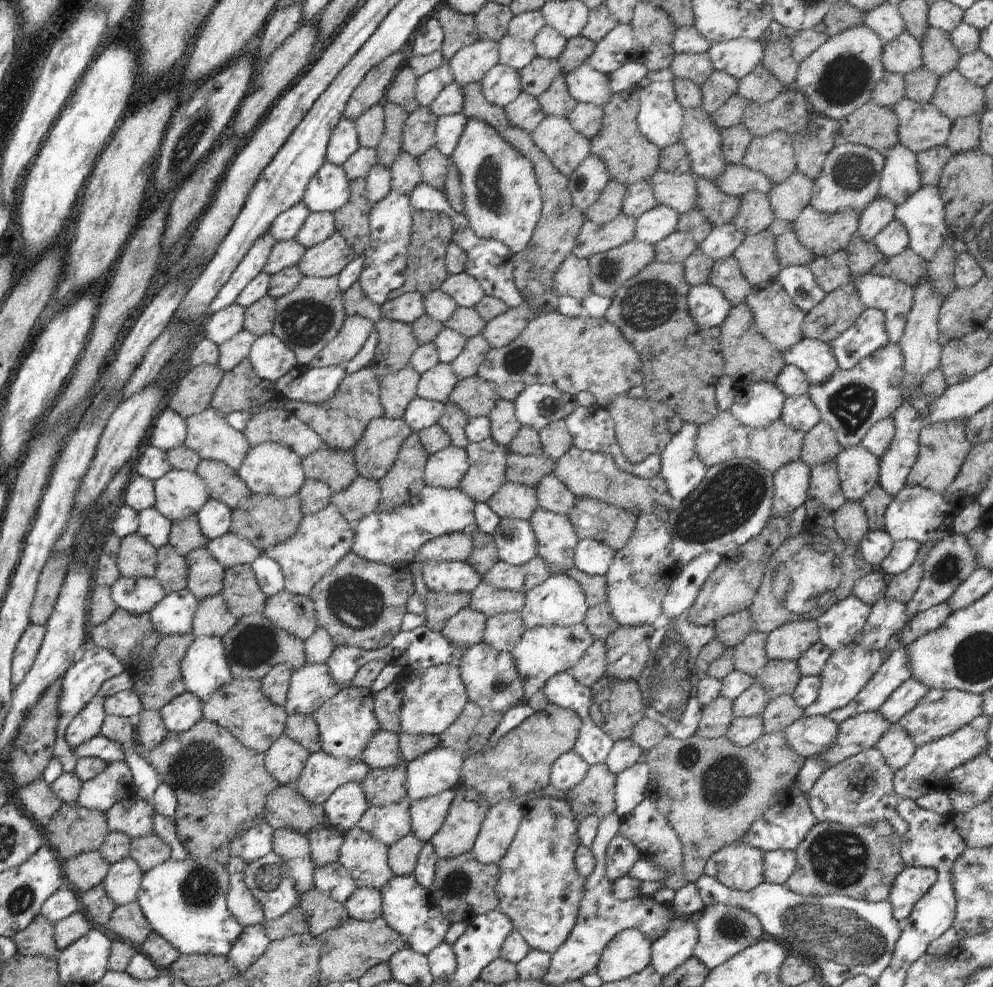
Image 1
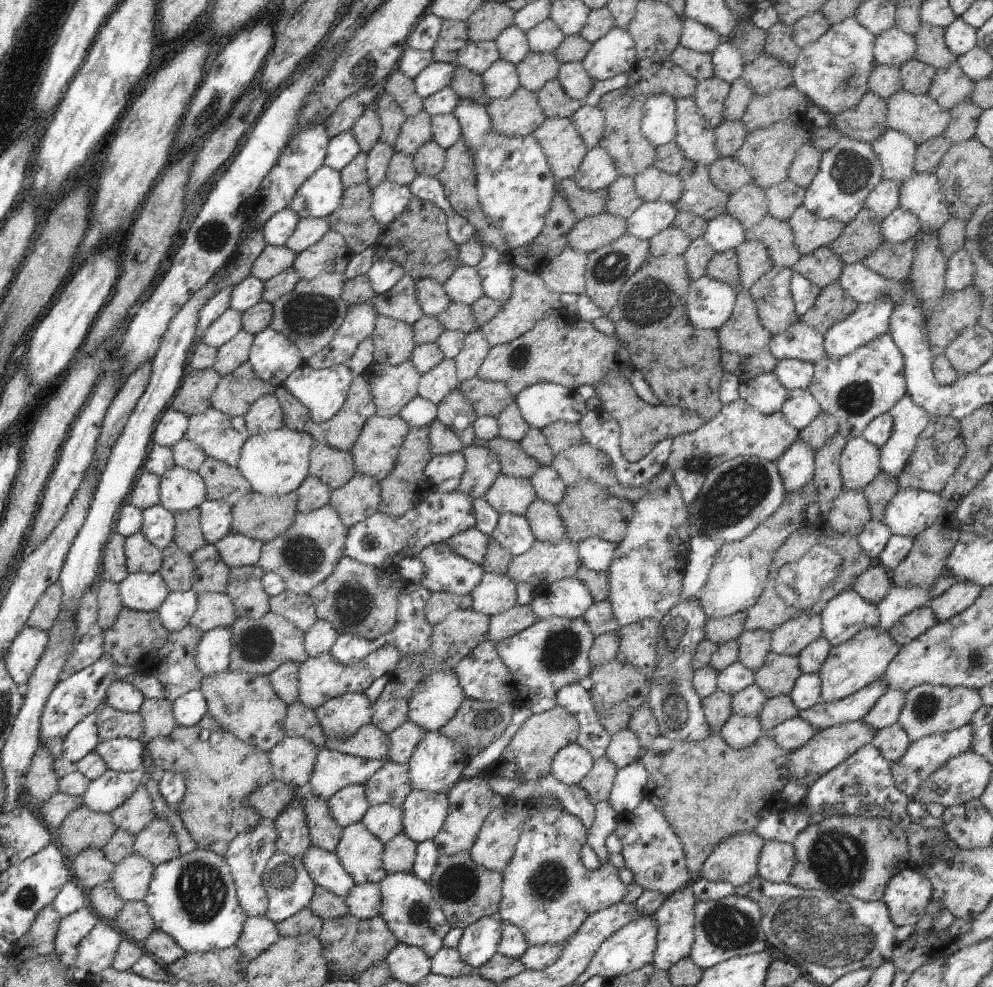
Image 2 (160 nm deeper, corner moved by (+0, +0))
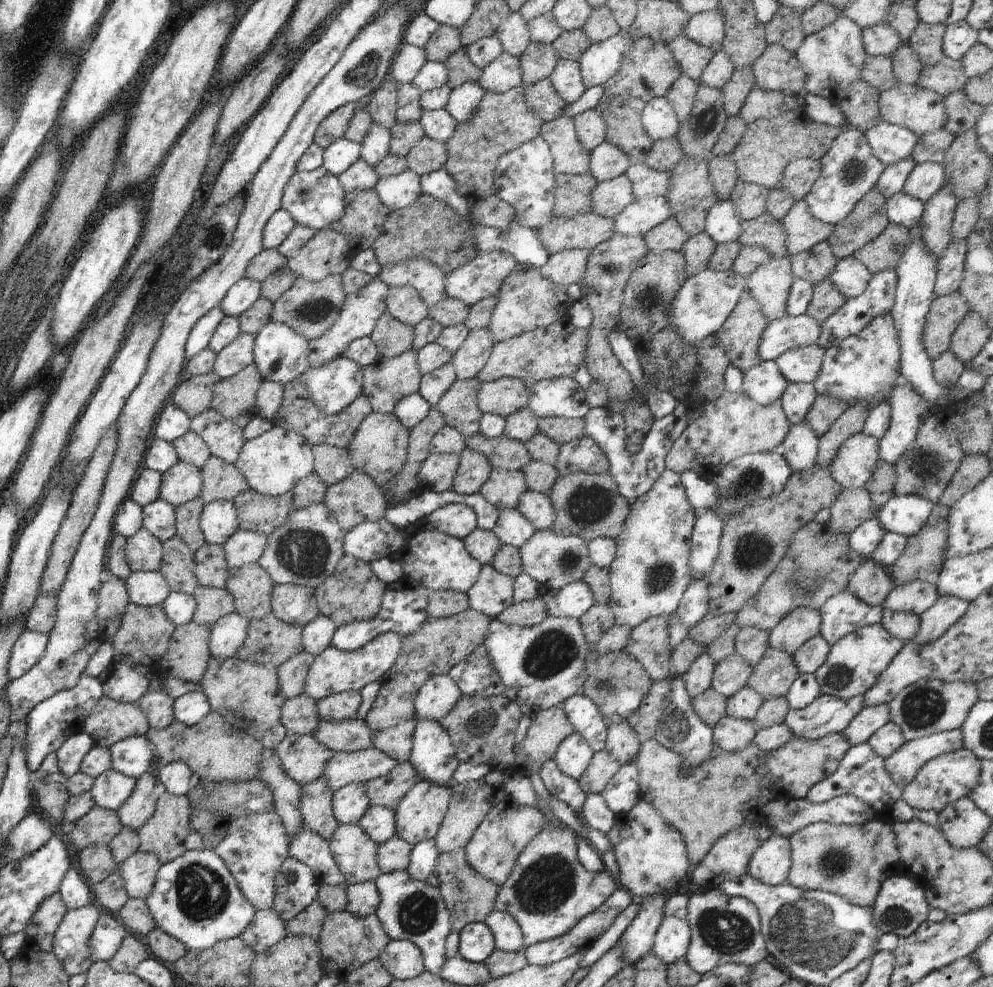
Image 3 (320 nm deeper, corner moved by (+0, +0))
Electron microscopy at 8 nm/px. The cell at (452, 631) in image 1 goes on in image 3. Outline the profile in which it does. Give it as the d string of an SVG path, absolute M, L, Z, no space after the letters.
M470 608L444 618L428 615L418 630L401 637L398 658L386 676L380 680L379 695L365 716L364 722L368 728L372 731L386 730L402 721L416 718L413 702L420 688L434 675L448 675L452 667L461 660L466 660L476 647L482 645L491 620L489 616Z

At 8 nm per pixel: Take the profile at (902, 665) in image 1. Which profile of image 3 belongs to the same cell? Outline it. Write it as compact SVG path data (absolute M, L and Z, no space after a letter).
M821 694L806 708L790 709L784 723L796 737L818 740L832 733L842 734L863 708L863 695L844 700Z

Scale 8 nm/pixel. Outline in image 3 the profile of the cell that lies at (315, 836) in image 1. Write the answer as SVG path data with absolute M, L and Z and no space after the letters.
M324 776L301 785L300 814L303 824L326 840L339 825L333 813L333 792Z

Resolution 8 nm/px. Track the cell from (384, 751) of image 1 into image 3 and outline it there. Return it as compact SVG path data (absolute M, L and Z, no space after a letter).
M360 719L339 721L320 720L313 737L334 752L358 752L373 747L371 728Z

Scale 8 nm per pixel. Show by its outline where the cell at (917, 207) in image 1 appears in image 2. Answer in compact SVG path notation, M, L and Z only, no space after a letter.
M915 172L903 182L899 188L899 206L917 216L923 233L936 233L950 217L935 174Z

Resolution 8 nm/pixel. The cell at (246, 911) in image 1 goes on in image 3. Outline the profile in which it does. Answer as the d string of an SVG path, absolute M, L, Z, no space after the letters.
M272 812L248 813L228 822L224 838L212 850L224 860L239 889L256 911L273 908L276 873L289 854L289 836L280 817Z

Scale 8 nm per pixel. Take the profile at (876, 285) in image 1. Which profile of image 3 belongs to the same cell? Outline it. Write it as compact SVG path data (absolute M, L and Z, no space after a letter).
M854 257L839 259L828 280L847 298L860 296L866 290L872 273Z

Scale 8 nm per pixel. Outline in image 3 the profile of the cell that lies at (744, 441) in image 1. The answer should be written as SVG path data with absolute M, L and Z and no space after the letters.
M725 389L718 399L709 403L704 402L700 412L695 417L688 419L684 432L680 438L674 441L672 448L666 455L665 468L680 474L688 470L694 471L710 481L714 474L719 473L729 462L742 455L774 451L785 439L791 425L779 400L767 405L759 405L746 393L740 394Z

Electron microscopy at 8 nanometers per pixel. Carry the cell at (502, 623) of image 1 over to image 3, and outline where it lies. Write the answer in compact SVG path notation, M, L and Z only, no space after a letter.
M538 596L534 600L513 602L495 619L512 626L533 627L539 625L547 616L546 603Z

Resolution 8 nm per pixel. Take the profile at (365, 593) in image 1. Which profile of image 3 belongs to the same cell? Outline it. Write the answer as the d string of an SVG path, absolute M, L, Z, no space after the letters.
M345 554L339 560L336 570L314 589L320 615L331 618L337 627L354 621L370 620L380 610L387 585L372 572L369 563Z

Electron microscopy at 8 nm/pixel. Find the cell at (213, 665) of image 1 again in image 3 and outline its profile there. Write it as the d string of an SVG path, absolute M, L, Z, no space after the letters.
M234 611L210 626L209 651L212 657L227 659L236 656L247 637L249 620Z

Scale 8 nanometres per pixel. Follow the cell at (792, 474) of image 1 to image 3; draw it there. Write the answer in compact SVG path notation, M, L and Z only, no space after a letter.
M806 422L793 424L775 451L782 454L793 471L803 471L818 464L819 437Z

